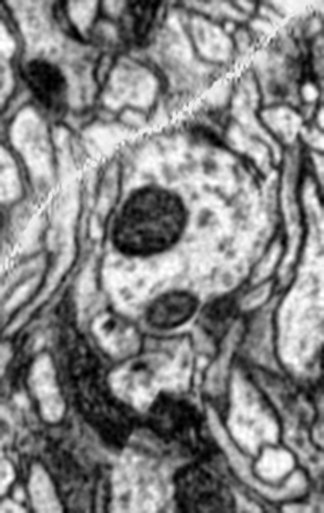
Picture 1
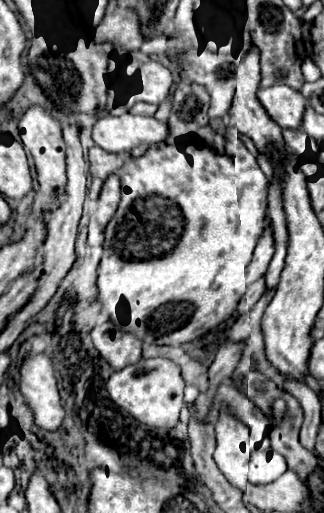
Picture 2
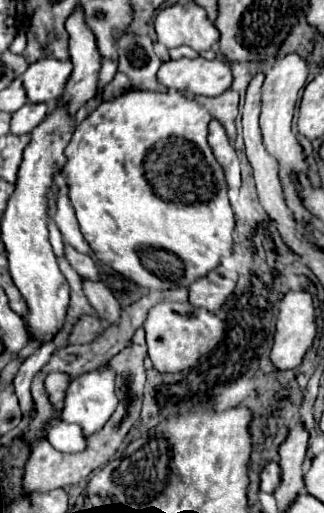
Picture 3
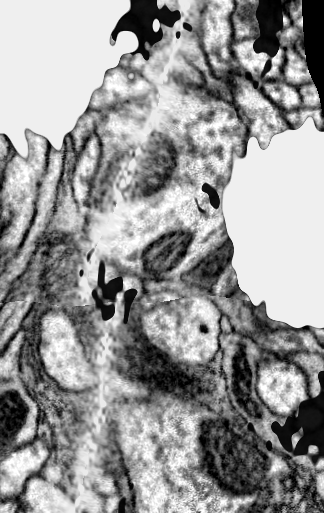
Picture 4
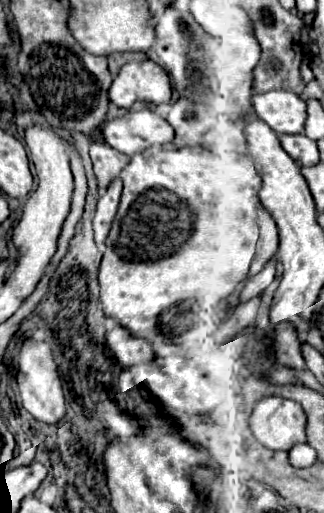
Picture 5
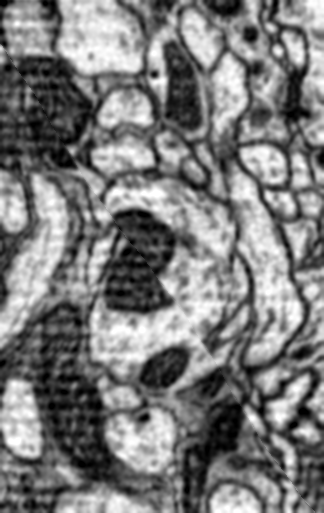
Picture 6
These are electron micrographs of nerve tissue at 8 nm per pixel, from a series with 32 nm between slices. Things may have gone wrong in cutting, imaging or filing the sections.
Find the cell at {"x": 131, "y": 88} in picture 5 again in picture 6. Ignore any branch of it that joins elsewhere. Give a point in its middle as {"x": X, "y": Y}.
{"x": 132, "y": 107}

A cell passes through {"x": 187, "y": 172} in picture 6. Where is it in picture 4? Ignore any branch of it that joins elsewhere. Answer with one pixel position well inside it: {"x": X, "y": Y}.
{"x": 184, "y": 71}

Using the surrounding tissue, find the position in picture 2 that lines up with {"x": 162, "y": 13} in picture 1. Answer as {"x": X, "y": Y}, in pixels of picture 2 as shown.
{"x": 173, "y": 7}

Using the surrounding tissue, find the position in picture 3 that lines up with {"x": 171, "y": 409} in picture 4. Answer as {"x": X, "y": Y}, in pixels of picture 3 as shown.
{"x": 200, "y": 414}

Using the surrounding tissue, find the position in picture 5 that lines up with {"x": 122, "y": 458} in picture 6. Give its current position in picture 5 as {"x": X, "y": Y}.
{"x": 166, "y": 398}

